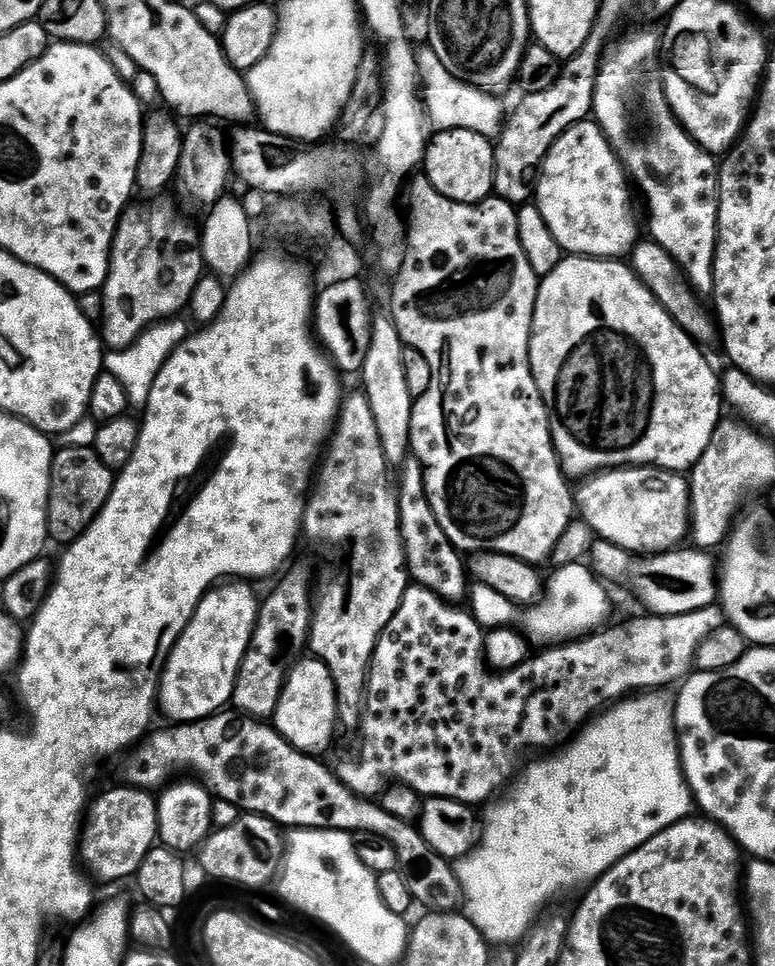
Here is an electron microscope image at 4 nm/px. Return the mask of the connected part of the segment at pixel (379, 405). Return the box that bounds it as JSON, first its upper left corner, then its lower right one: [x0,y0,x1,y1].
[362,315,414,466]

